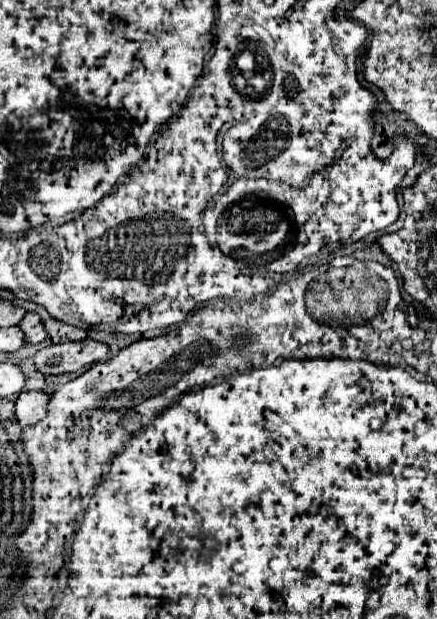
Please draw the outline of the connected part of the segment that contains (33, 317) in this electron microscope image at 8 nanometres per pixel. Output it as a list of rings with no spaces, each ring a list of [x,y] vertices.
[[[27,312],[23,316],[23,320],[19,322],[19,328],[23,332],[23,342],[25,344],[39,344],[47,336],[47,332],[43,328],[43,322],[39,320],[39,316],[35,312]]]

